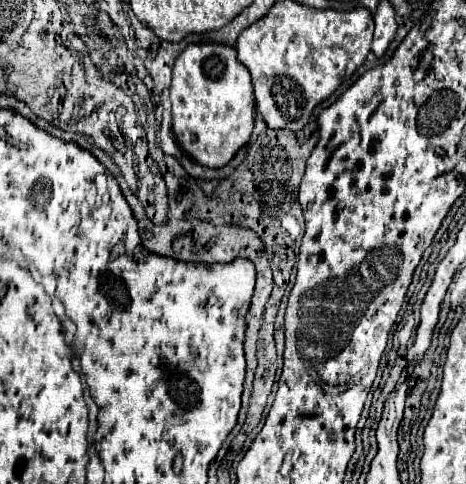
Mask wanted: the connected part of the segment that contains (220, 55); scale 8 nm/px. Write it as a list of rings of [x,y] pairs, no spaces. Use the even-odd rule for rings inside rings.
[[[219,42],[189,44],[173,66],[171,82],[171,104],[173,104],[173,134],[179,146],[201,166],[221,168],[225,166],[239,148],[249,142],[255,122],[255,98],[249,70],[237,60],[237,50]]]

